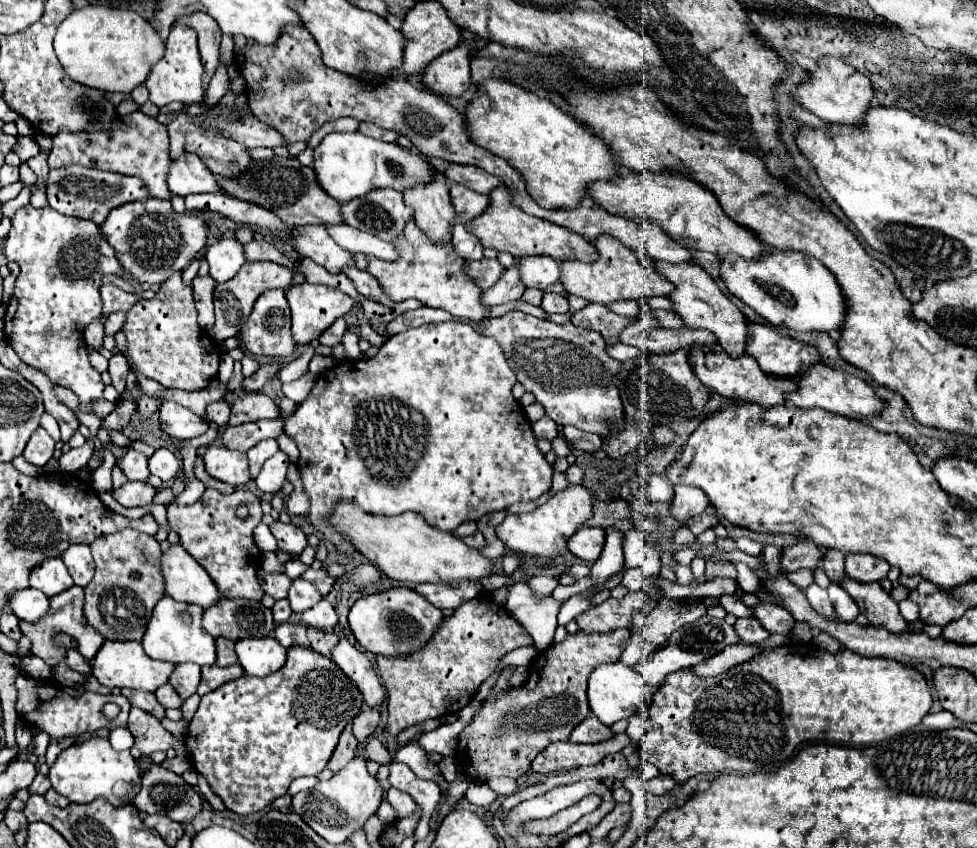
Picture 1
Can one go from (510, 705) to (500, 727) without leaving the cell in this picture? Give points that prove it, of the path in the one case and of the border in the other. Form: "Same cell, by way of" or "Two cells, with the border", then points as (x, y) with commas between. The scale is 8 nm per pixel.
Same cell, by way of (505, 729)

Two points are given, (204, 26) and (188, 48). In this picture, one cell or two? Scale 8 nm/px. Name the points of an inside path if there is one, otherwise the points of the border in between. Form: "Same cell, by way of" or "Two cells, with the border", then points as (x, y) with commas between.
Two cells, with the border (174, 24), (187, 25), (188, 27), (191, 27), (192, 29), (194, 29), (194, 31), (196, 31), (200, 57), (205, 69), (203, 82), (206, 85)

